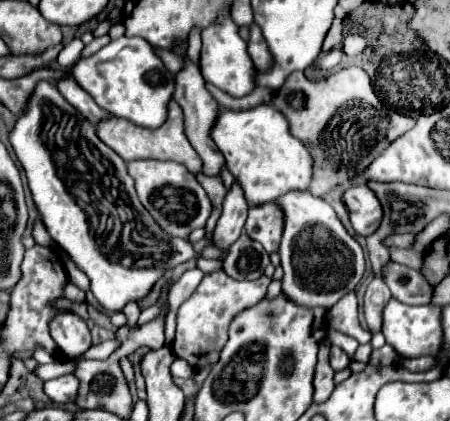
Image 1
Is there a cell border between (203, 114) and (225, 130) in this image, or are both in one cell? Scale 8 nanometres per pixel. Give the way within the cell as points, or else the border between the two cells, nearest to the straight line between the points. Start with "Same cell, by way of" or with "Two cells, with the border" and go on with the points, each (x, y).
Two cells, with the border (222, 107), (220, 115), (216, 119), (215, 127), (212, 129), (211, 136), (217, 148), (224, 154), (225, 164)

